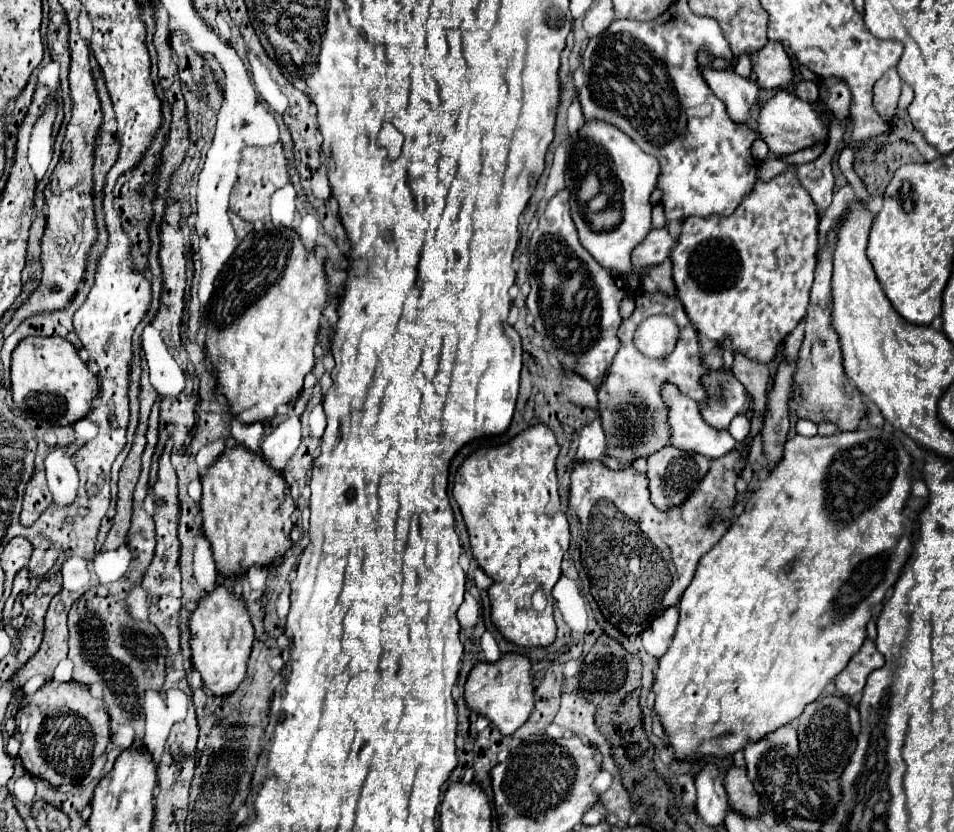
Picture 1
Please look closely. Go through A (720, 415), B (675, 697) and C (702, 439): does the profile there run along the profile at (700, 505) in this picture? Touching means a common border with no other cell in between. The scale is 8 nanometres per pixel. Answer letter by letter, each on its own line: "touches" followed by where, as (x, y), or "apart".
A: apart
B: touches (700, 558)
C: touches (726, 454)

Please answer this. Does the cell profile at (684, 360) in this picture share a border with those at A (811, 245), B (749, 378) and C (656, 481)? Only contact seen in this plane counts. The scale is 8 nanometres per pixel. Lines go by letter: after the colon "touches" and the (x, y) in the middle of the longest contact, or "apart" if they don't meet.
A: touches (688, 315)
B: apart
C: touches (657, 451)

